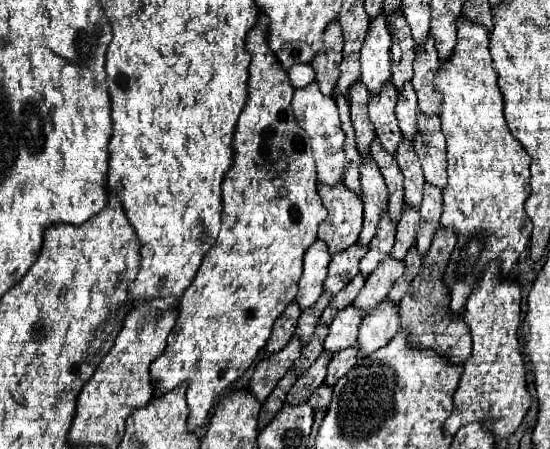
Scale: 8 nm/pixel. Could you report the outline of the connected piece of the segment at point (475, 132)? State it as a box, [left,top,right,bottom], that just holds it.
[434,18,532,316]

